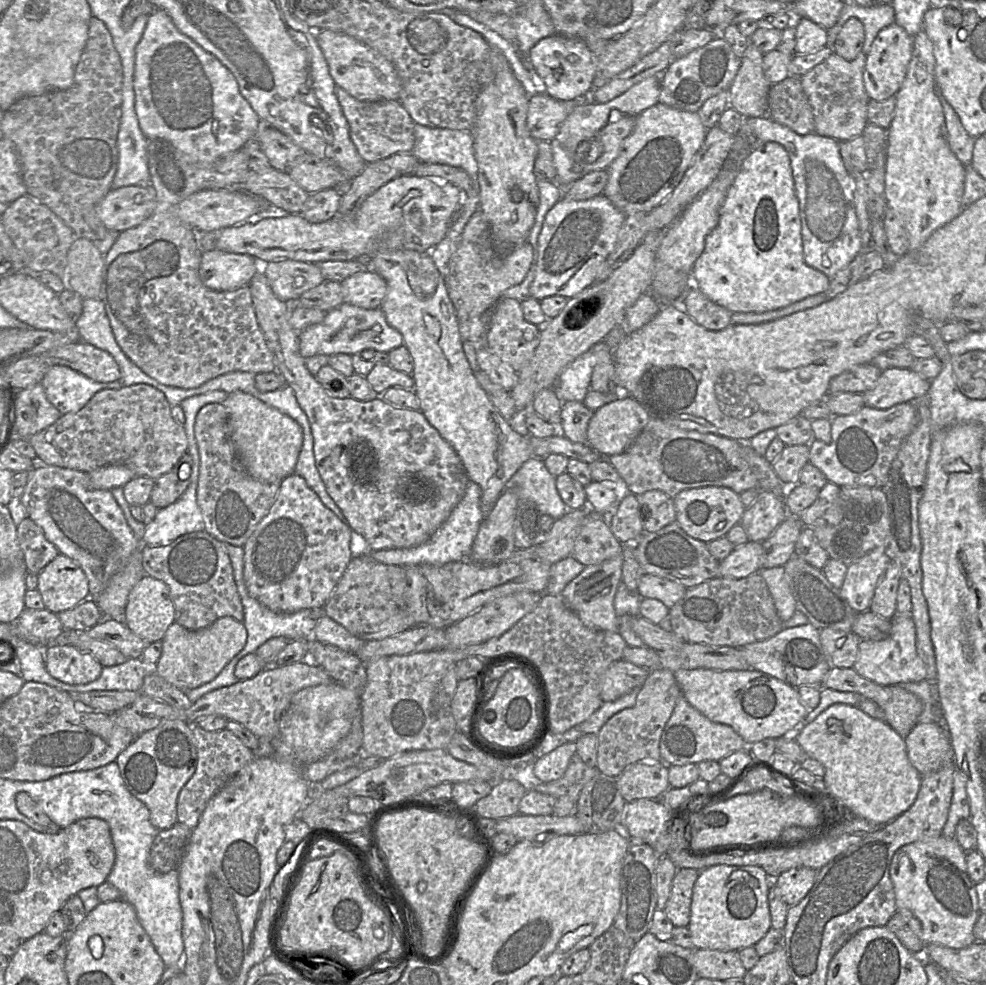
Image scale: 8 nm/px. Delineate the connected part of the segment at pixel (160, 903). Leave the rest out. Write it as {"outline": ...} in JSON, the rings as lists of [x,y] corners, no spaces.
{"outline":[[[144,860],[134,866],[126,866],[119,879],[107,881],[121,893],[121,899],[129,902],[135,909],[137,917],[149,935],[152,944],[160,955],[165,967],[177,964],[184,951],[182,939],[182,910],[179,900],[178,871],[171,870],[160,874],[146,869]]]}

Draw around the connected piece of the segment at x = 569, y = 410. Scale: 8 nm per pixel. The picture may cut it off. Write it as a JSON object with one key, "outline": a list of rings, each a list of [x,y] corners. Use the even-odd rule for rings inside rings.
{"outline":[[[563,402],[559,432],[575,443],[587,444],[587,429],[592,414],[584,402]]]}

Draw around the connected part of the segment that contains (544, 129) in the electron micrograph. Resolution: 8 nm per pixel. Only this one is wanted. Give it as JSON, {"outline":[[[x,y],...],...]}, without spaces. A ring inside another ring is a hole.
{"outline":[[[547,93],[530,97],[527,112],[530,135],[537,141],[550,142],[559,133],[572,108],[581,102],[582,100],[559,101]]]}

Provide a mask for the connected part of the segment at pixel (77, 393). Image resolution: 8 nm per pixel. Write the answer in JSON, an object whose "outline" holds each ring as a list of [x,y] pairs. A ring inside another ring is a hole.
{"outline":[[[52,365],[41,381],[49,402],[64,415],[75,413],[103,389],[120,389],[121,381],[97,382],[63,365]]]}

